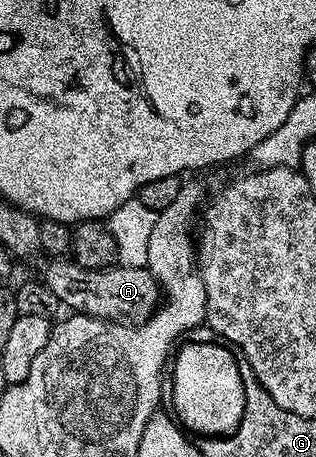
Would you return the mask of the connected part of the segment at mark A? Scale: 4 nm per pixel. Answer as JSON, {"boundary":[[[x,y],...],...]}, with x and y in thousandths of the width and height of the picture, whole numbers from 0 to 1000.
{"boundary":[[[165,565],[130,602],[133,617],[187,654],[203,674],[301,698],[424,711],[456,707],[491,685],[509,654],[509,630],[462,584],[367,580],[332,589],[269,589],[222,565]]]}

